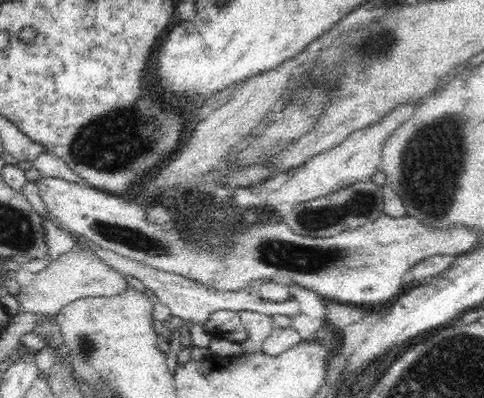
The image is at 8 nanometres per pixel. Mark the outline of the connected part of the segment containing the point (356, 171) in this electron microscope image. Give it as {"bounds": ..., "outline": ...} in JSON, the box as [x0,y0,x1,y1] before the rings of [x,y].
{"bounds":[234,101,417,220],"outline":[[[415,101],[401,104],[371,126],[349,135],[347,140],[335,148],[313,156],[302,165],[287,171],[287,176],[290,178],[278,190],[271,191],[268,183],[266,193],[259,189],[261,185],[255,186],[254,189],[247,187],[234,189],[234,201],[245,207],[277,208],[275,212],[277,219],[282,220],[291,214],[297,205],[307,202],[307,200],[318,199],[352,184],[372,180],[378,172],[382,172],[382,148],[385,142],[391,138],[393,131],[396,131],[403,122],[407,122],[414,115],[416,107],[417,102]]]}

